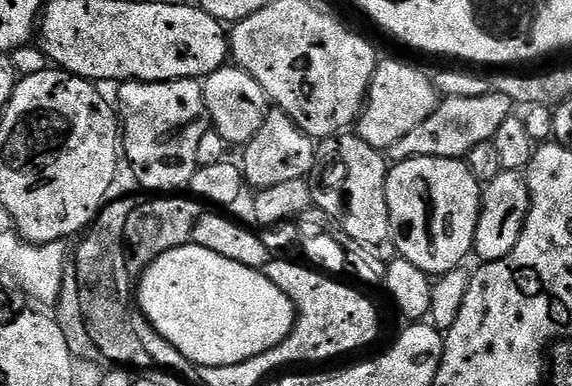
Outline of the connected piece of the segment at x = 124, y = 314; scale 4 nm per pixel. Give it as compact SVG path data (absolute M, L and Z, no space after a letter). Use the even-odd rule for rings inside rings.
M109 199L83 233L84 241L74 248L79 297L91 341L98 346L103 359L108 364L112 363L109 365L124 370L151 369L153 363L150 354L146 354L134 327L138 319L134 311L134 280L128 274L128 258L124 247L124 227L128 213L129 209L124 208L122 201Z

